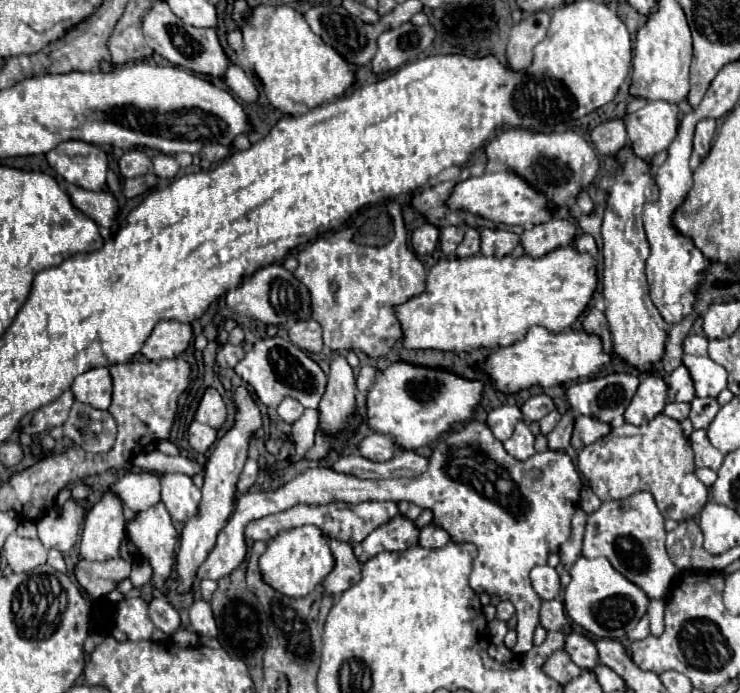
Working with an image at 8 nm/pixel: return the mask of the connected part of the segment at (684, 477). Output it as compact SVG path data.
M665 414L655 416L643 426L623 424L613 428L607 436L585 446L577 464L601 502L629 498L635 492L649 492L661 514L677 522L697 516L709 498L707 486L695 476L693 452L681 432L681 424Z

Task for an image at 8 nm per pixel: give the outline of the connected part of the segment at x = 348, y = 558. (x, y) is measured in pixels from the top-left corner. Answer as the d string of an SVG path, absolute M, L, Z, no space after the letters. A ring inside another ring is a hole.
M329 540L329 548L335 556L335 568L323 580L323 588L329 594L339 596L351 586L351 582L357 584L361 580L361 564L353 554L351 544L341 542L341 540Z

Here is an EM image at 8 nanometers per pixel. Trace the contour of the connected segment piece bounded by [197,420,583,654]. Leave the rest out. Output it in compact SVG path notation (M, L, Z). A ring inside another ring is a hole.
M469 422L461 430L443 438L429 456L429 468L417 478L395 480L355 480L355 476L343 476L327 466L309 468L289 484L275 492L245 492L237 504L233 516L217 536L217 544L197 572L197 578L219 580L231 574L247 554L245 526L263 516L283 512L295 504L329 504L329 502L413 502L419 508L433 512L433 524L441 526L455 544L475 544L477 558L469 576L469 586L477 594L497 594L503 600L511 600L517 610L517 644L515 654L529 652L533 646L533 630L539 626L539 596L535 594L529 572L537 564L545 564L549 552L557 552L559 546L571 534L571 518L579 506L581 476L565 452L537 452L529 460L521 462L511 458L503 444L495 440L491 430L483 422Z

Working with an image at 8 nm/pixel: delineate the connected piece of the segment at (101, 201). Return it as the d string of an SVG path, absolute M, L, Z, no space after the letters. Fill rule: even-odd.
M67 184L67 194L77 210L89 216L99 226L111 226L117 214L117 200L109 192L87 192L75 184Z

